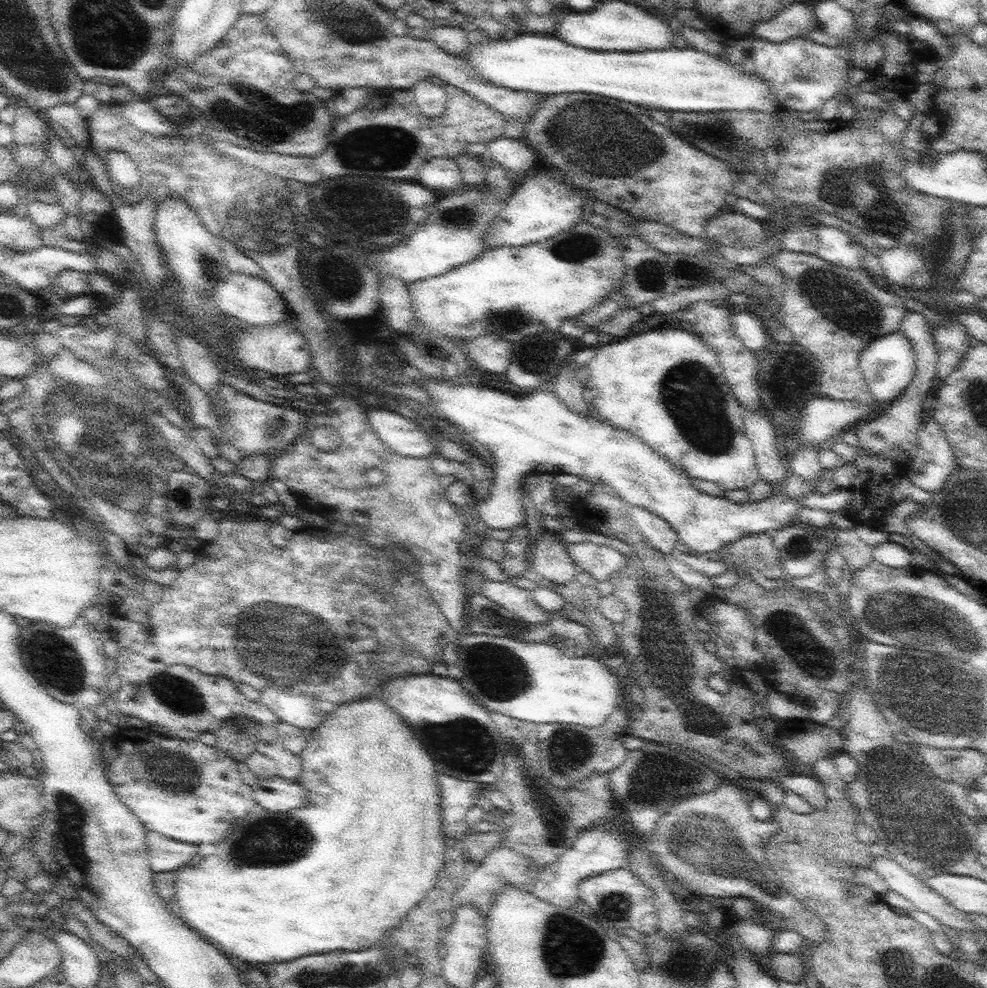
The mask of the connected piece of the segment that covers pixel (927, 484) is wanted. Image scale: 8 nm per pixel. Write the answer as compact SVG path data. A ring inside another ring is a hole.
M933 416L922 424L917 440L919 444L906 478L933 494L940 491L950 476L957 472L954 452L947 435Z

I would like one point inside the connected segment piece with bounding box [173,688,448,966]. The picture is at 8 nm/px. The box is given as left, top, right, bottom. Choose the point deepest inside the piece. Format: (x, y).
(339, 873)

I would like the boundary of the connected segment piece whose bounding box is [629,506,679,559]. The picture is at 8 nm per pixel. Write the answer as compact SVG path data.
M629 506L630 515L639 526L648 543L662 554L671 559L672 549L678 545L678 535L672 530L670 522L658 517L646 508Z

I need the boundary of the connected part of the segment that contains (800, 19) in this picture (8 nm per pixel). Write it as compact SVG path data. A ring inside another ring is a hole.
M792 4L780 12L778 17L758 24L752 37L772 42L784 42L785 40L804 37L809 31L818 30L815 20L814 7L810 4Z

